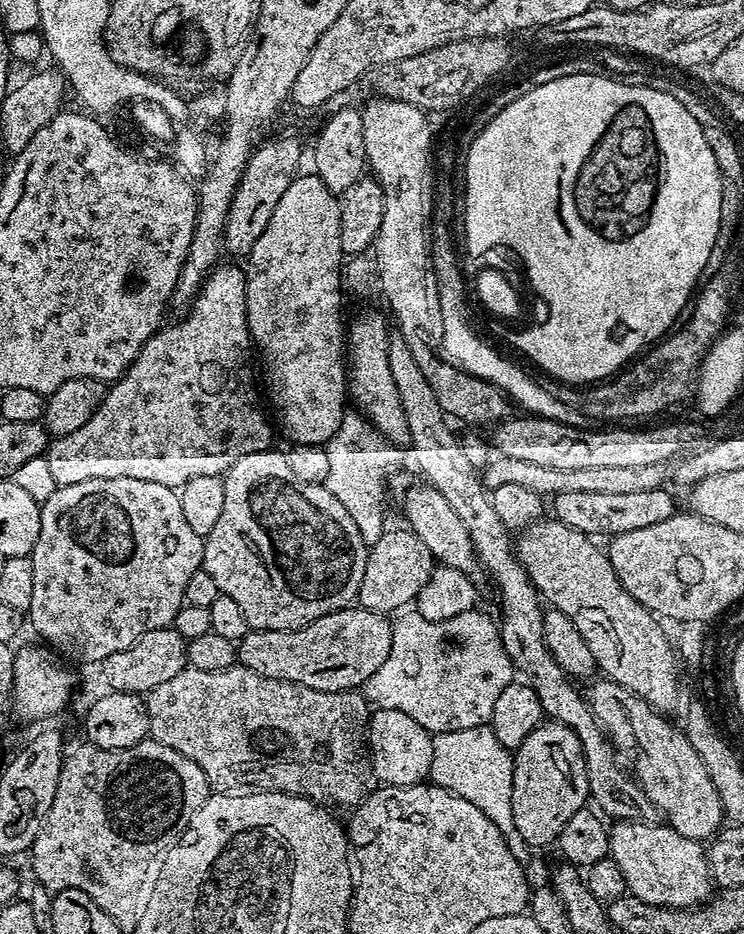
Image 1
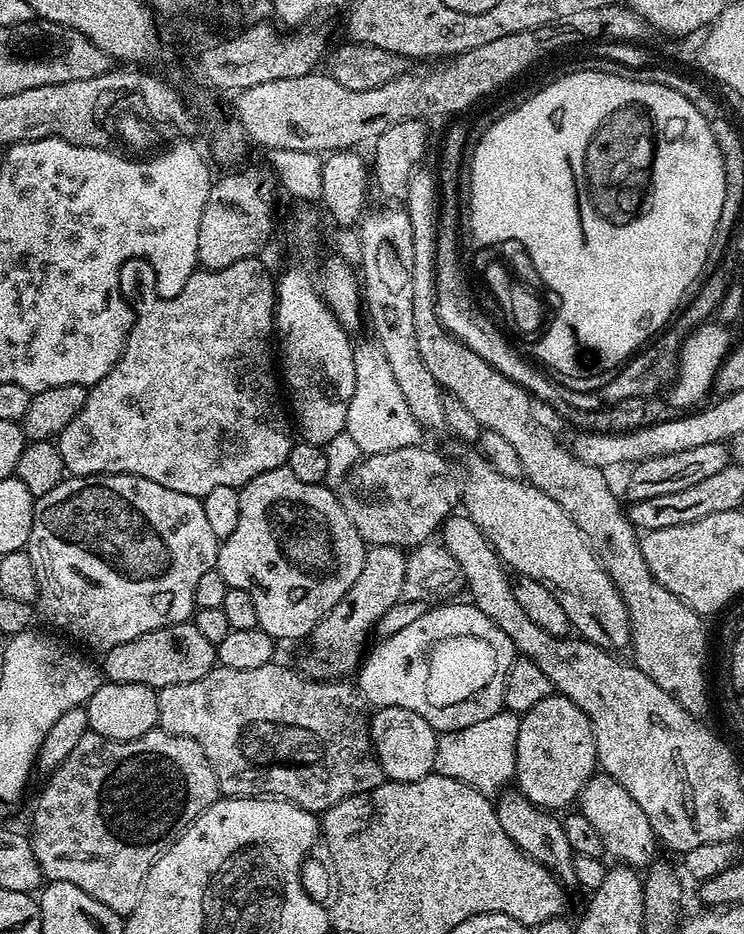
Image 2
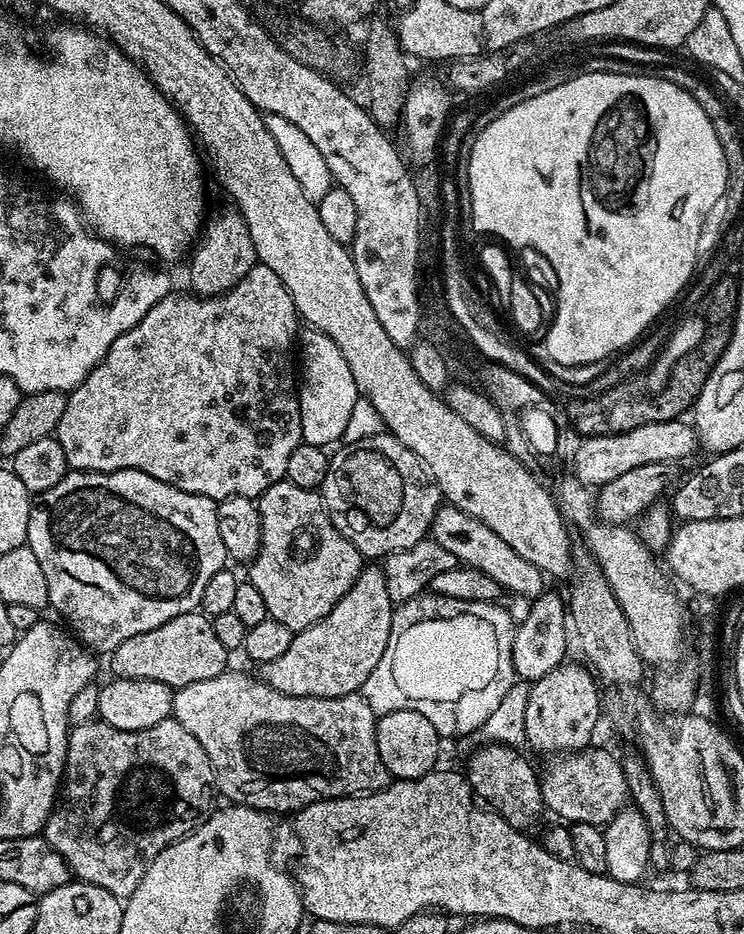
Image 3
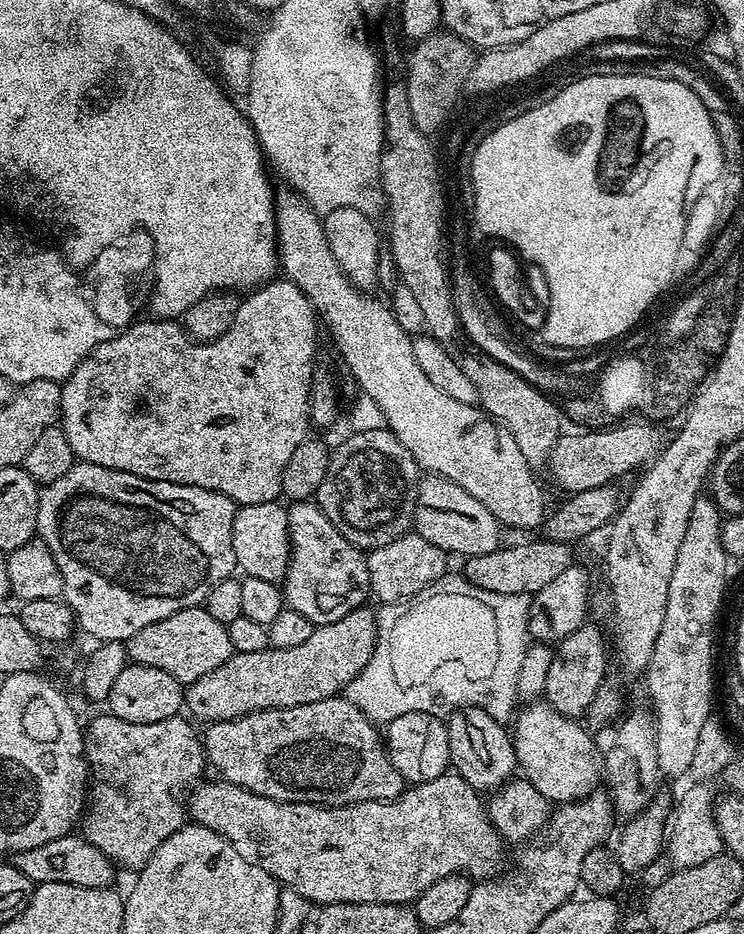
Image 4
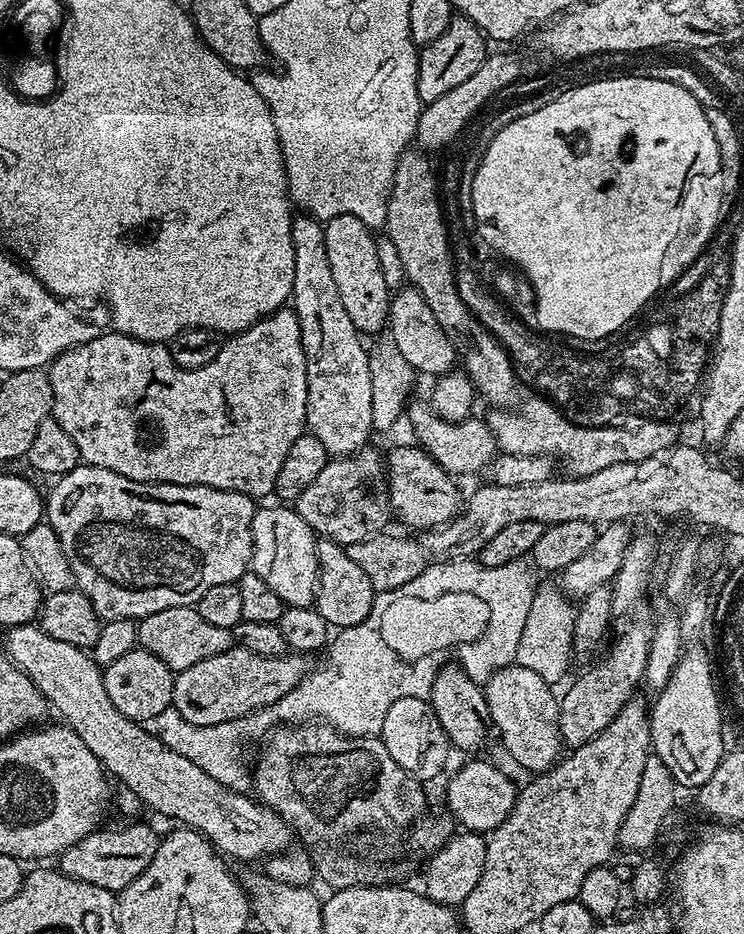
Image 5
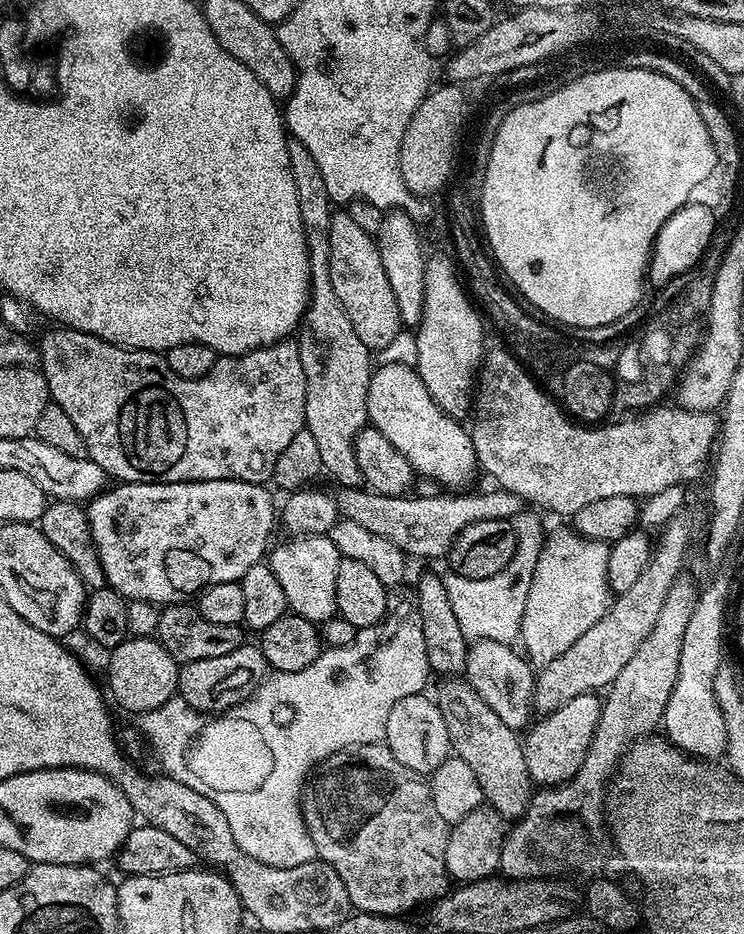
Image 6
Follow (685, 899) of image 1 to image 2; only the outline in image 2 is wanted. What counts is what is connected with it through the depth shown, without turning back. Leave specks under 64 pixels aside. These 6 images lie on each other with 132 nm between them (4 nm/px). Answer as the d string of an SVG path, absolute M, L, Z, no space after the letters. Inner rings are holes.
M603 774L592 775L580 792L578 811L593 824L594 830L598 830L598 835L602 837L602 842L604 843L605 853L609 857L612 855L613 861L627 864L629 868L637 870L647 869L655 861L652 859L656 856L658 841L654 830L650 826L646 814L642 814L642 806L638 806L638 802L634 802L634 798L630 798L630 794L626 794L626 790L622 790L622 786L618 786L618 782L614 782L614 778Z

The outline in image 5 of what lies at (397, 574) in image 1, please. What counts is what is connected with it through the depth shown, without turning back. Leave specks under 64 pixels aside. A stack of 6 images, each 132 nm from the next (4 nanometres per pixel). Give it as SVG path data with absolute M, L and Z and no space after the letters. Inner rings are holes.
M234 646L214 658L206 658L186 670L175 673L172 682L172 707L194 722L194 726L218 726L222 722L249 716L260 708L268 708L278 698L286 698L298 682L310 671L305 657L300 654L263 656Z

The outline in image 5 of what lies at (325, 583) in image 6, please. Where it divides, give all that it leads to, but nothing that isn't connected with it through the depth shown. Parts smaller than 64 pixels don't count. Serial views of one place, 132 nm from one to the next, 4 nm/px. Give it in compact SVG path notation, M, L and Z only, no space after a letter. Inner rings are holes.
M257 507L252 523L252 562L250 570L282 598L285 606L313 607L316 603L316 583L320 580L315 532L297 514L295 507Z

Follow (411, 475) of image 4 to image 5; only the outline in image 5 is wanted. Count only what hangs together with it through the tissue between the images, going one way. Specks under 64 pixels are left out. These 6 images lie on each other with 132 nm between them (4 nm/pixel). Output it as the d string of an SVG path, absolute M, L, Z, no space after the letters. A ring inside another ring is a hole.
M365 446L349 456L329 459L318 478L314 478L294 502L302 522L306 522L317 537L347 546L368 540L387 529L384 527L388 524L388 515L393 515L394 509L388 499L386 460L382 452L380 456L379 450L372 447Z

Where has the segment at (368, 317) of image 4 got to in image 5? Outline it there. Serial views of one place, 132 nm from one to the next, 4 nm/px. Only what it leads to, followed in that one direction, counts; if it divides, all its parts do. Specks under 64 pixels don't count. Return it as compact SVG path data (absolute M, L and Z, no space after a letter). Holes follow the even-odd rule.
M409 403L406 408L406 420L412 423L412 432L417 436L419 447L430 453L438 466L442 466L453 477L468 476L471 472L483 473L498 453L496 439L490 430L487 419L469 418L462 421L446 421L441 418L431 403Z

